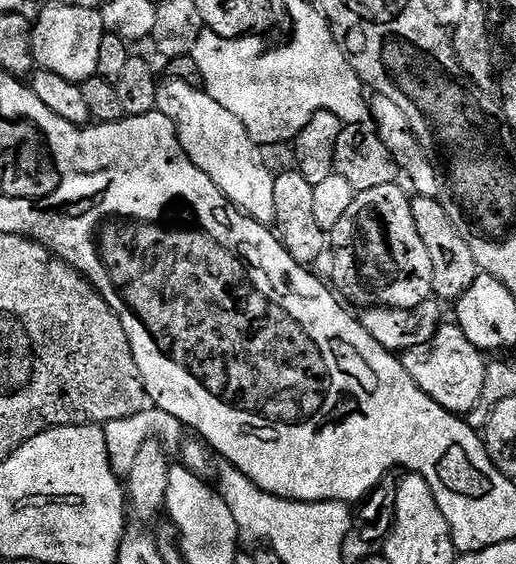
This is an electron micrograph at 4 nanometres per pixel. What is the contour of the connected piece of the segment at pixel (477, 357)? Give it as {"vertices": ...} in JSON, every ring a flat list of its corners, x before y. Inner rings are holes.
{"vertices":[[442,325,437,328,435,337,427,341,427,345,419,345,415,349,404,352,403,362,407,373,443,409,454,415,468,416,475,405,479,405,479,397,483,397,483,381,485,380,486,356,463,333,463,329,456,325]]}

